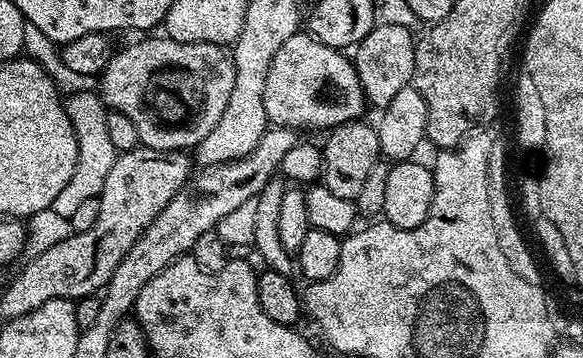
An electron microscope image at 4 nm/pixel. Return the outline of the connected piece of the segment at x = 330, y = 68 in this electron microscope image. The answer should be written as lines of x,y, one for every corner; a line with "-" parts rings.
301,30
287,38
283,46
279,46
279,51
271,62
271,70
267,70
267,86
263,89
263,110
270,125
294,130
302,130
301,128
332,130
340,124
350,124
353,120
362,119
366,115
365,108
367,109
365,87
361,84
352,59
344,51
323,46
323,42

